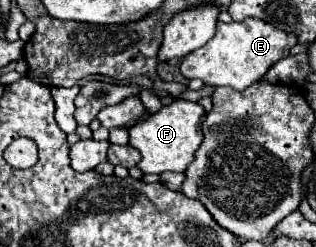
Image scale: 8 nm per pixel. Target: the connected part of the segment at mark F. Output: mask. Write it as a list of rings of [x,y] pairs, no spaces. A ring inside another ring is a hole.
[[[178,99],[168,107],[162,107],[158,113],[150,115],[146,121],[130,127],[130,145],[136,147],[142,155],[138,169],[142,173],[184,173],[194,161],[194,153],[202,145],[202,119],[206,111],[200,103]]]

